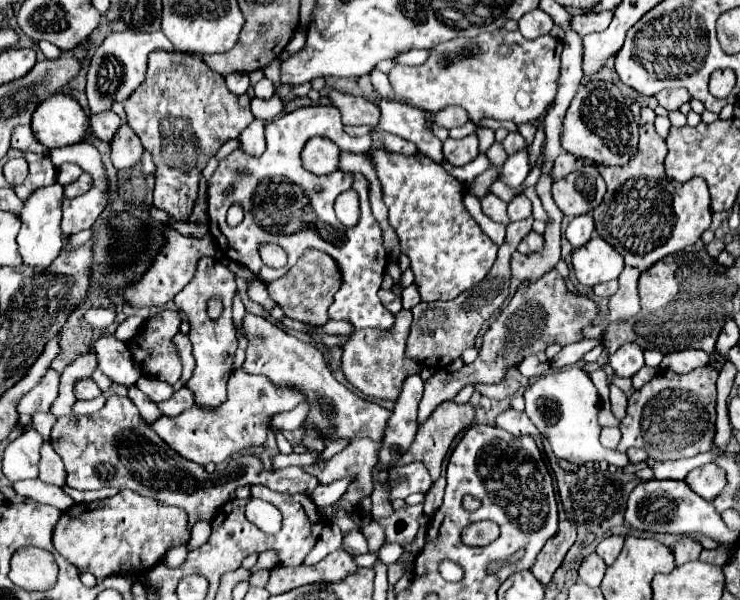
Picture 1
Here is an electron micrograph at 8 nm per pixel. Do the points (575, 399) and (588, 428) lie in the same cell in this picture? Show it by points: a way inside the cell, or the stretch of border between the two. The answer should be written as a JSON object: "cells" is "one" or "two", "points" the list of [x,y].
{"cells":"one","points":[[576,415]]}

